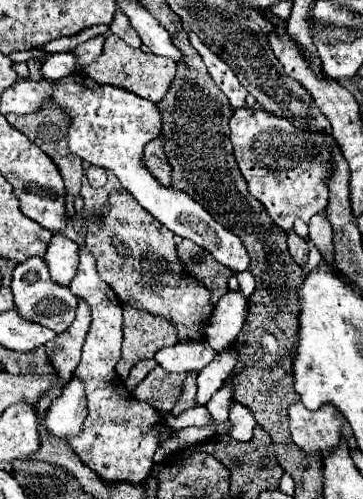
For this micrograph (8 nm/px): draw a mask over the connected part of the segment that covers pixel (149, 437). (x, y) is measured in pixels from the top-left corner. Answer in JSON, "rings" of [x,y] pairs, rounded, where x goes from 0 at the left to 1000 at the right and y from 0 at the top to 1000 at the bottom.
{"rings":[[[245,499],[218,503],[218,539],[196,563],[196,583],[251,615],[251,651],[229,687],[223,723],[207,739],[207,756],[223,756],[240,784],[245,832],[229,848],[218,872],[190,876],[190,896],[218,912],[218,920],[245,932],[256,948],[289,968],[394,968],[421,940],[421,908],[438,896],[444,868],[433,852],[455,852],[466,864],[499,864],[526,852],[570,852],[576,824],[565,816],[515,820],[499,832],[444,832],[399,804],[377,804],[355,784],[344,784],[339,764],[317,747],[317,731],[333,719],[333,679],[339,679],[339,619],[333,603],[311,579],[278,563],[262,519]]]}

